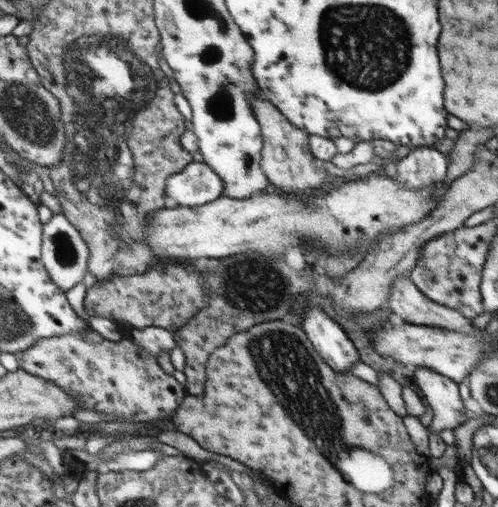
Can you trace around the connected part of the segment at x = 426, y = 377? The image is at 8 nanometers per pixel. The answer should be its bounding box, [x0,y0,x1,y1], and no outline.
[414,366,472,433]

